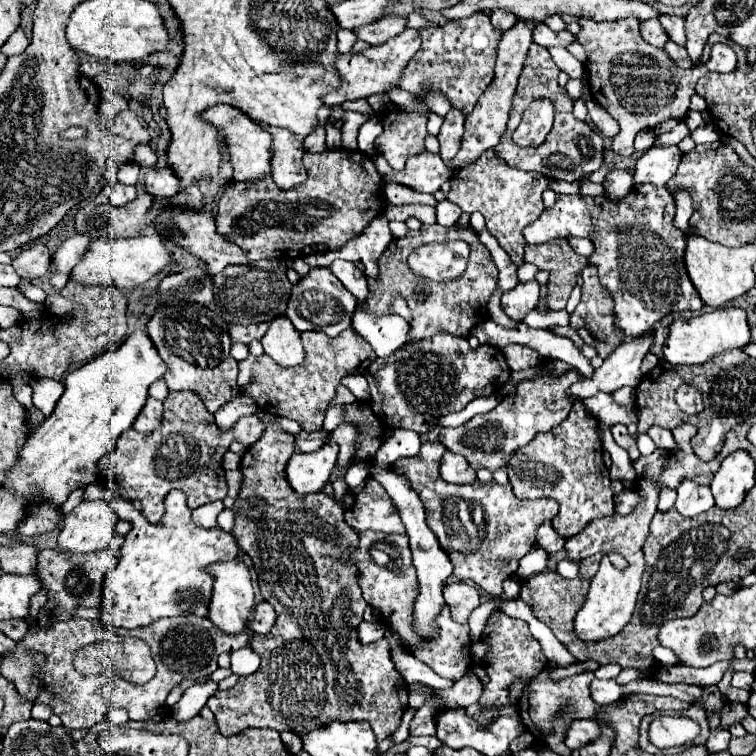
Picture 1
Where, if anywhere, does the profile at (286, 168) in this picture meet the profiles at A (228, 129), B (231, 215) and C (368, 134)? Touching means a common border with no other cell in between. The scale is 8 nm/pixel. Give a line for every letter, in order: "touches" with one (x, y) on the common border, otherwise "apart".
A: touches (273, 146)
B: touches (296, 186)
C: apart

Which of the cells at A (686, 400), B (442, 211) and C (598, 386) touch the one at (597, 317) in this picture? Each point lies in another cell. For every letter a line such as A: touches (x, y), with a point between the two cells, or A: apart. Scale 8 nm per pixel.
A: apart
B: apart
C: touches (615, 349)

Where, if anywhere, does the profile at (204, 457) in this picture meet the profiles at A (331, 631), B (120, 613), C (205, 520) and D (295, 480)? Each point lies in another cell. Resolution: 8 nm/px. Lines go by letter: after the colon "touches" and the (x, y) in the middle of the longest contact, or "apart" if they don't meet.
A: touches (258, 438)
B: touches (163, 505)
C: touches (202, 505)
D: apart

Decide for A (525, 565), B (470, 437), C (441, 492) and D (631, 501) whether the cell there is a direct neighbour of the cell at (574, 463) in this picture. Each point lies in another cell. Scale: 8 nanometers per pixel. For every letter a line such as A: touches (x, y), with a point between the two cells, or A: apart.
A: apart
B: touches (538, 434)
C: touches (535, 498)
D: touches (614, 505)

